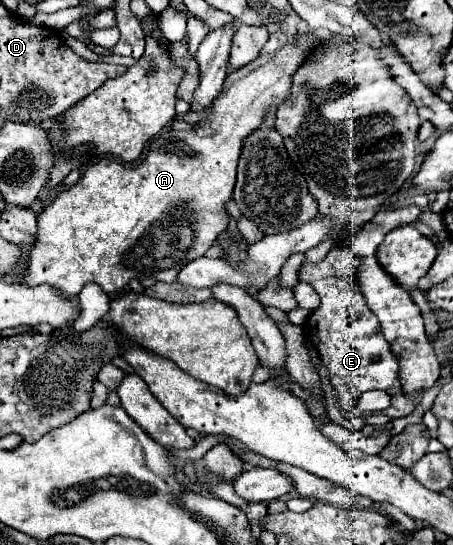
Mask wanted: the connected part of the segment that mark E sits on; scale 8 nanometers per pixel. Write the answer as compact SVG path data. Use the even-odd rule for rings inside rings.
M321 278L313 282L313 288L320 297L320 306L309 314L309 318L303 324L305 338L313 344L313 348L319 352L323 366L329 370L329 380L339 394L341 410L343 414L351 412L357 404L363 392L367 390L385 390L391 396L391 406L383 410L381 414L401 418L409 416L415 406L421 402L421 394L417 396L405 396L399 384L399 360L391 352L387 340L383 340L381 332L367 334L367 316L369 314L357 314L353 310L353 304L341 304L339 284L347 284L342 278ZM373 354L381 356L381 362L373 362Z

